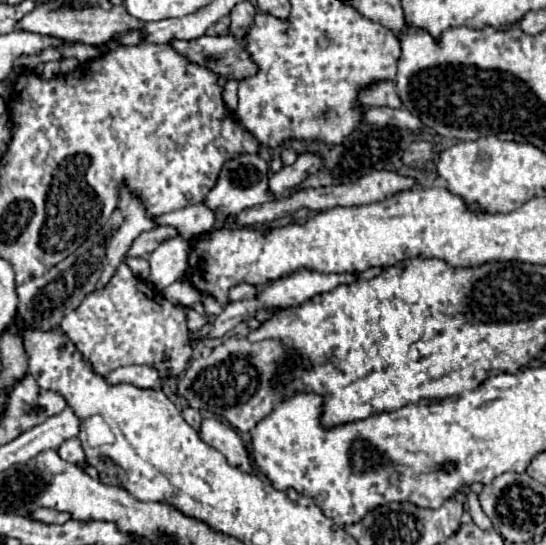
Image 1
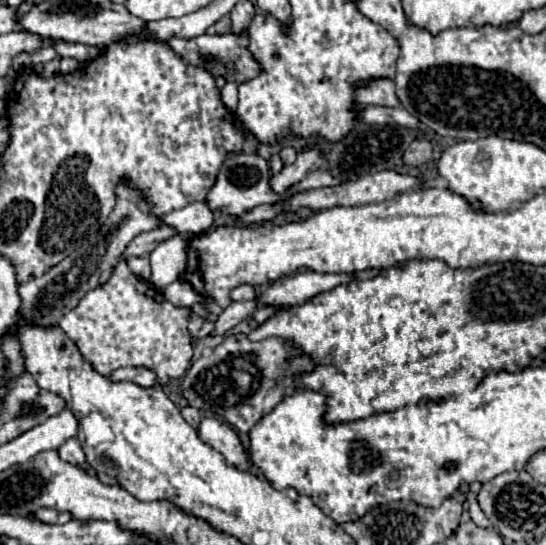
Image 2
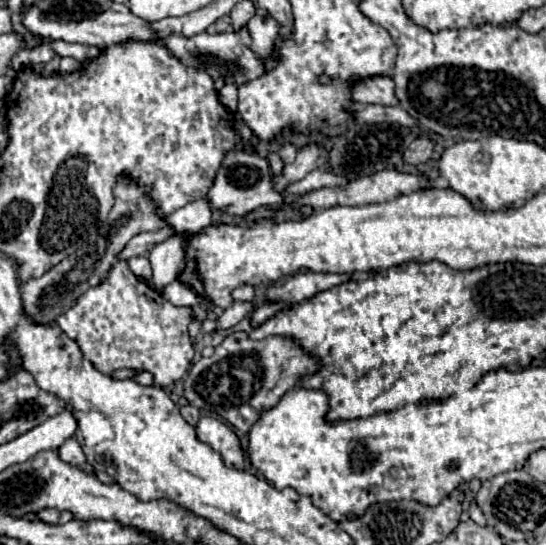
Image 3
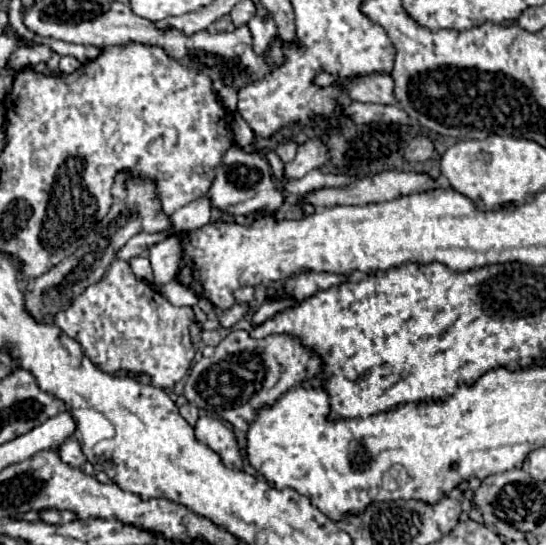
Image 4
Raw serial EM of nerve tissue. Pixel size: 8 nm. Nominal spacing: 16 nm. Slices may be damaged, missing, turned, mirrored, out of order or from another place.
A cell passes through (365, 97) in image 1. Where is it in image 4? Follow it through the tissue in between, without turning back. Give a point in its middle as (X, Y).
(374, 89)

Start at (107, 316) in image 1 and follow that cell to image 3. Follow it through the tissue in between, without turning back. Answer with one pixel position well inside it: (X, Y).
(124, 323)

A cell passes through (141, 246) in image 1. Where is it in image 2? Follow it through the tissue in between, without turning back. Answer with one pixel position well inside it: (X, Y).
(147, 242)

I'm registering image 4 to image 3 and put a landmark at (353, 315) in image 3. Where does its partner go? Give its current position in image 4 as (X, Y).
(353, 315)

